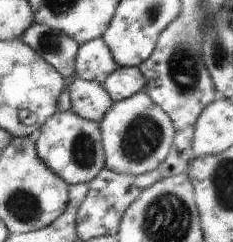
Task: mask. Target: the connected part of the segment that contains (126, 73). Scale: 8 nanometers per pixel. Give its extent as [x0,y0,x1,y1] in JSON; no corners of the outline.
[104,67,148,103]

